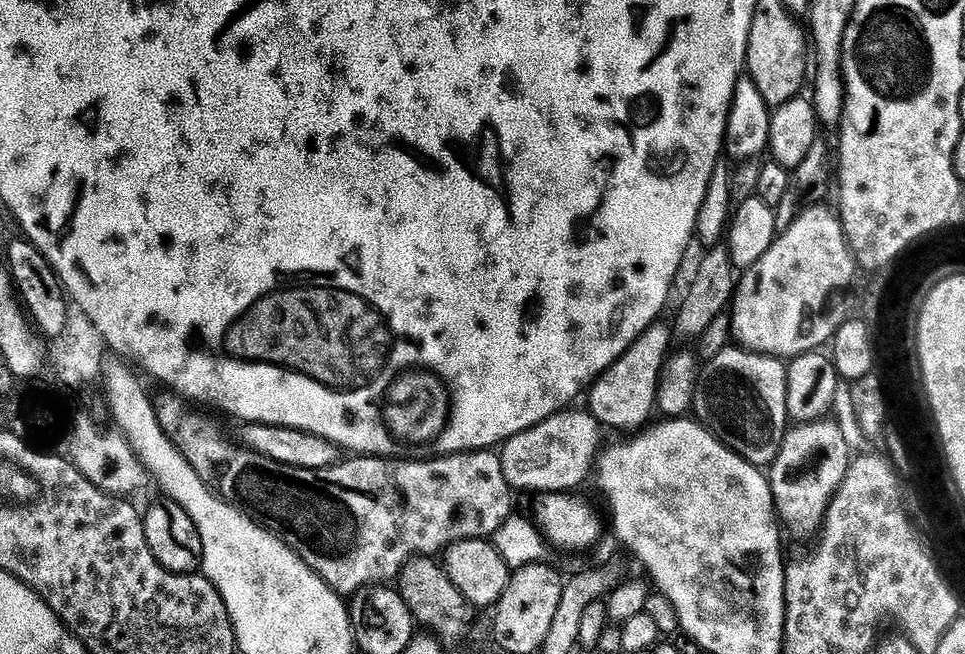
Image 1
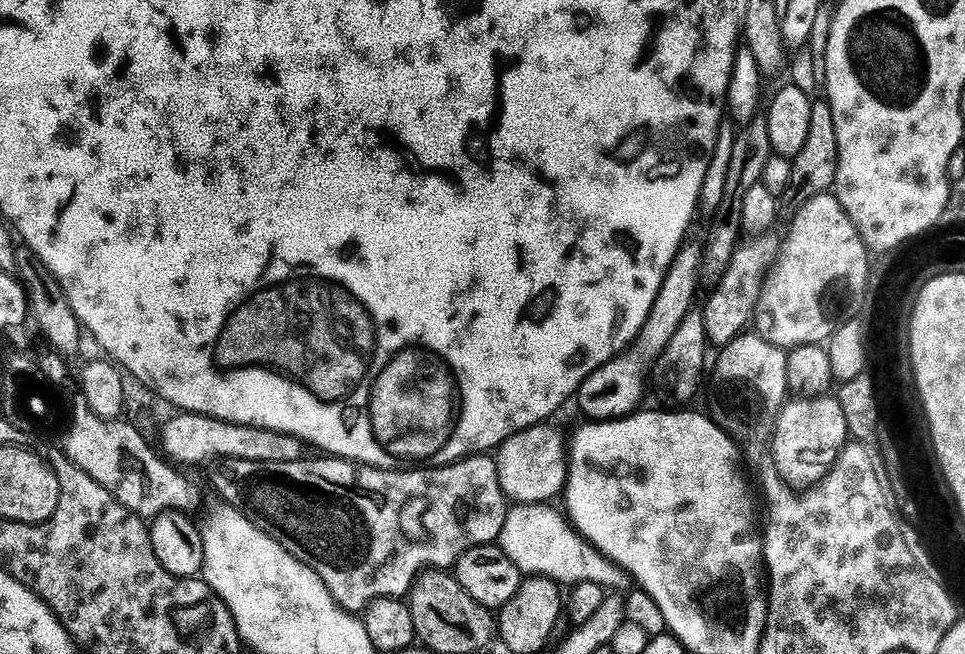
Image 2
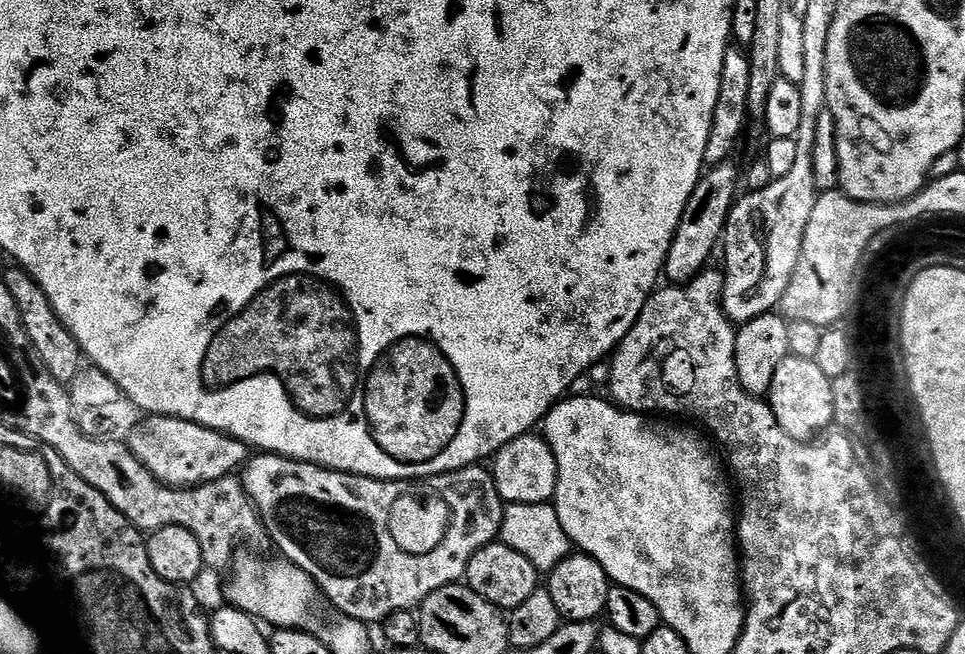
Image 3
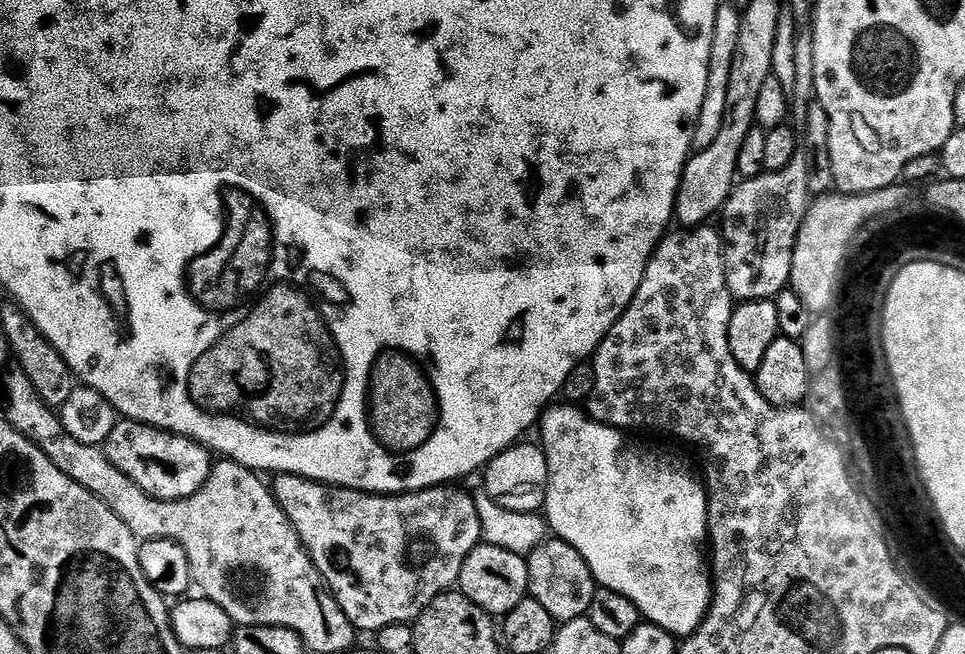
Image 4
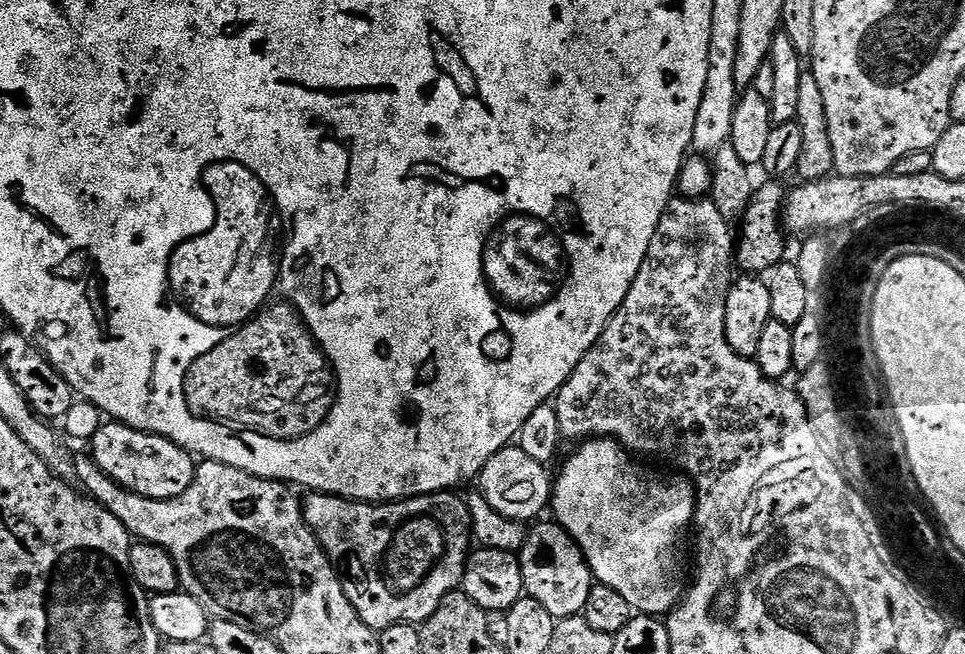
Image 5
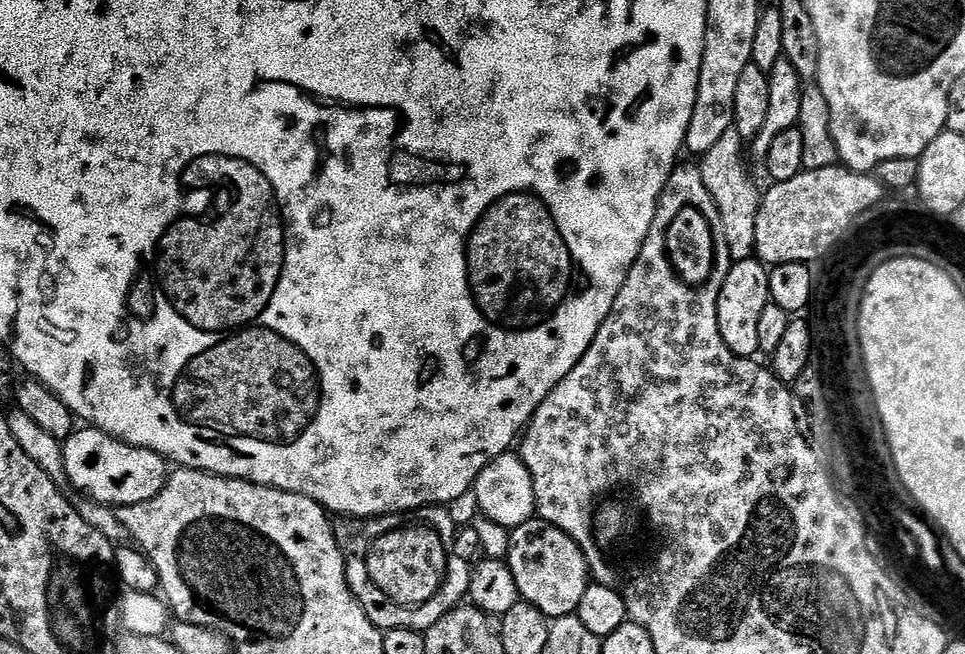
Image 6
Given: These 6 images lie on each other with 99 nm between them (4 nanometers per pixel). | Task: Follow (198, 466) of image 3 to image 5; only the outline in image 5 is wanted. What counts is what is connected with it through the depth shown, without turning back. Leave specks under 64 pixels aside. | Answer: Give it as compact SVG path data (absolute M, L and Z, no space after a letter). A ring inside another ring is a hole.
M106 422L90 441L90 455L107 476L131 492L152 500L172 500L192 484L198 467L193 453L180 448L164 436L139 432L128 424Z

